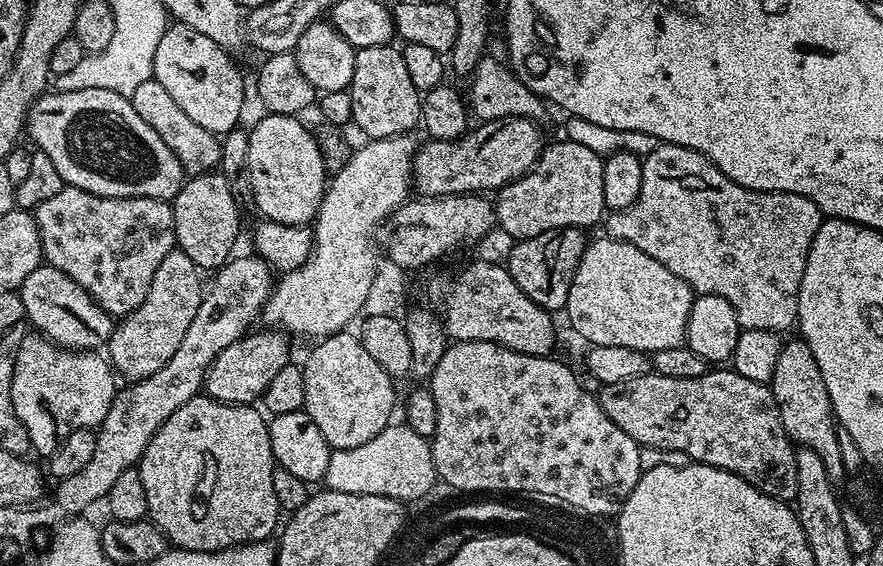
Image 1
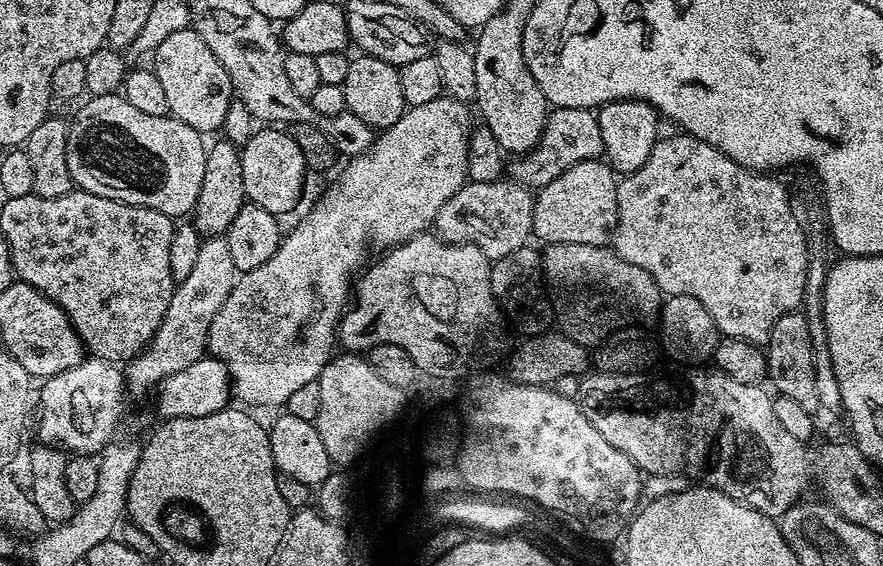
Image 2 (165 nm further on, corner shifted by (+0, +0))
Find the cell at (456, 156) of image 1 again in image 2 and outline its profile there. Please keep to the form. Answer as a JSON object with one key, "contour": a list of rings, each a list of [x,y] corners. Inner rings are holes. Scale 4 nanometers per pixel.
{"contour":[[[552,108],[548,113],[548,121],[544,123],[544,132],[535,148],[523,157],[524,160],[517,166],[515,175],[529,189],[544,188],[558,174],[570,170],[583,160],[597,159],[603,153],[602,130],[596,121],[596,112],[591,108]]]}

